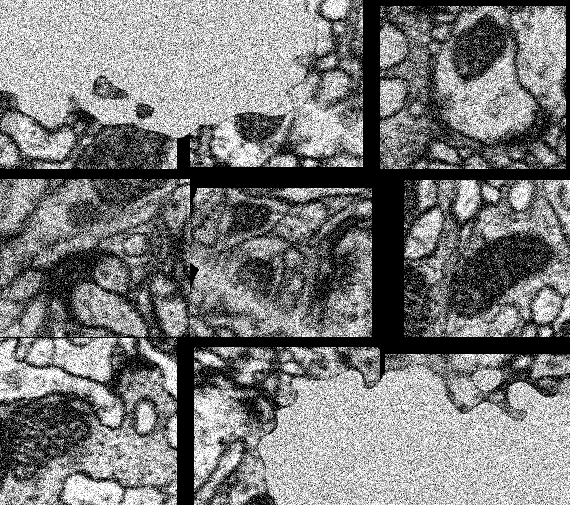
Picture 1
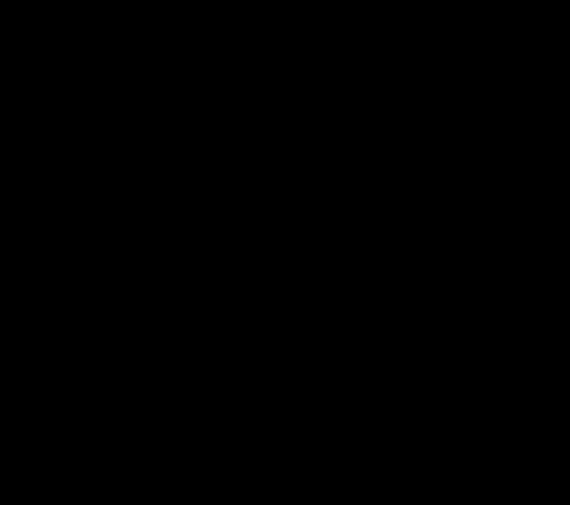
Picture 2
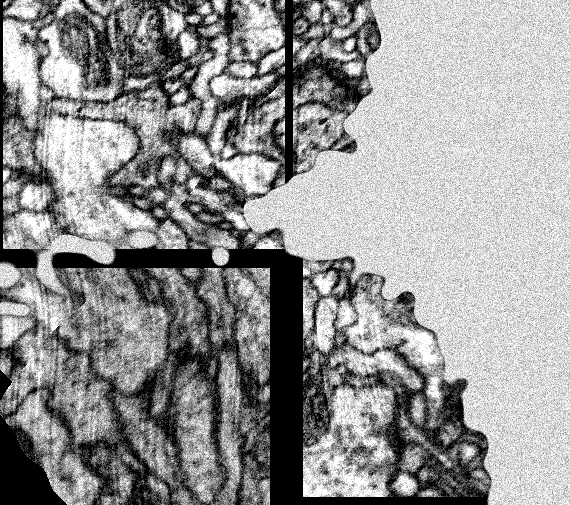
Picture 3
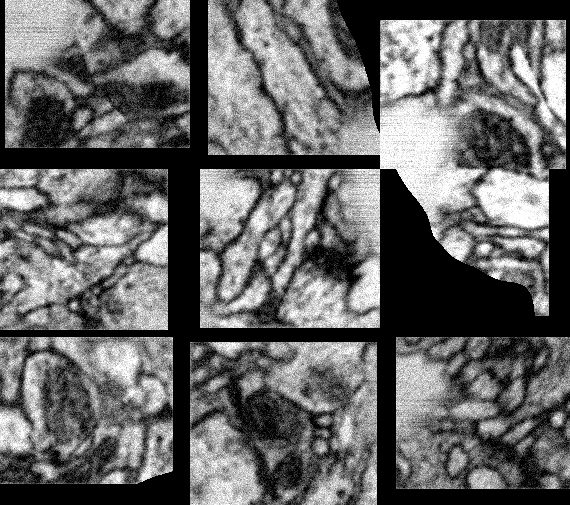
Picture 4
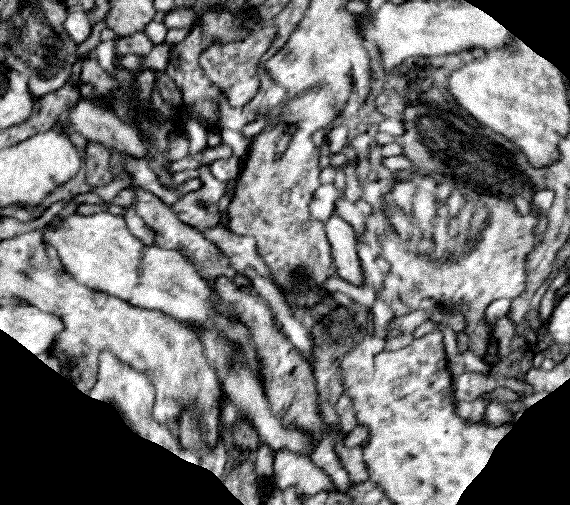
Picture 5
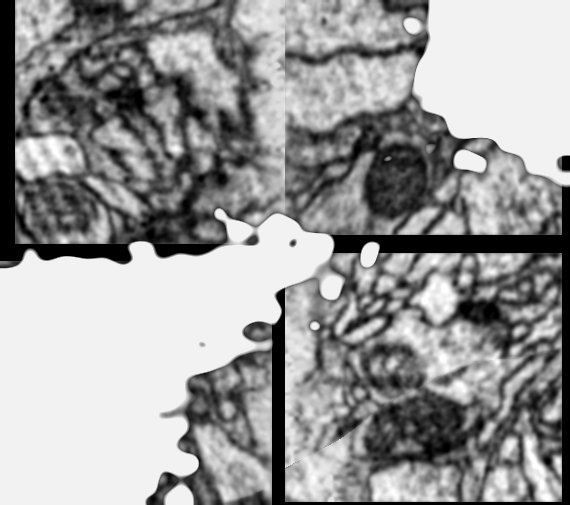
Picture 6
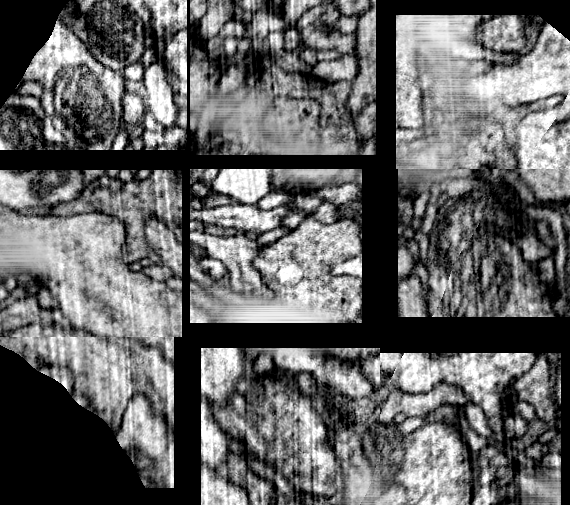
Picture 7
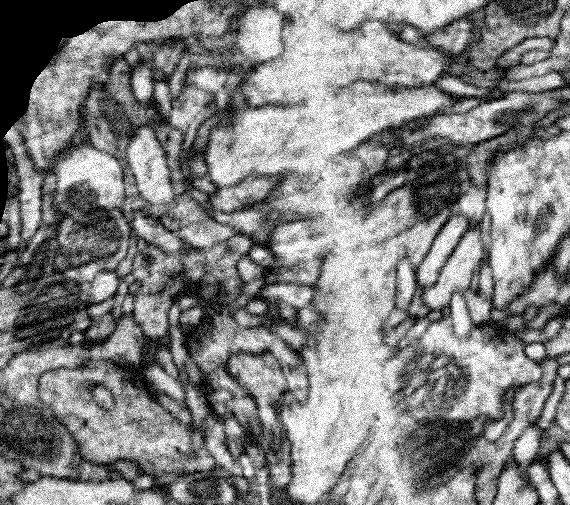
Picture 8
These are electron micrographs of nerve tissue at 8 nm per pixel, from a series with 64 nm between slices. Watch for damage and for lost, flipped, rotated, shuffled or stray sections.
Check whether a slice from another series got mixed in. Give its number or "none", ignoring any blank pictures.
1

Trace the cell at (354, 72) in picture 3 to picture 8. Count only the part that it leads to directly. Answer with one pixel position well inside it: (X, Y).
(235, 430)

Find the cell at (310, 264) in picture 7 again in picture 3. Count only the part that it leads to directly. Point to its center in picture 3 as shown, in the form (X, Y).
(263, 330)

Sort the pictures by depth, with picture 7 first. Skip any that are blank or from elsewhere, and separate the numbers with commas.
7, 3, 5, 8, 6, 4

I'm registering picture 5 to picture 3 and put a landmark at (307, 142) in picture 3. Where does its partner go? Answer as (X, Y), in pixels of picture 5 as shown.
(233, 68)

